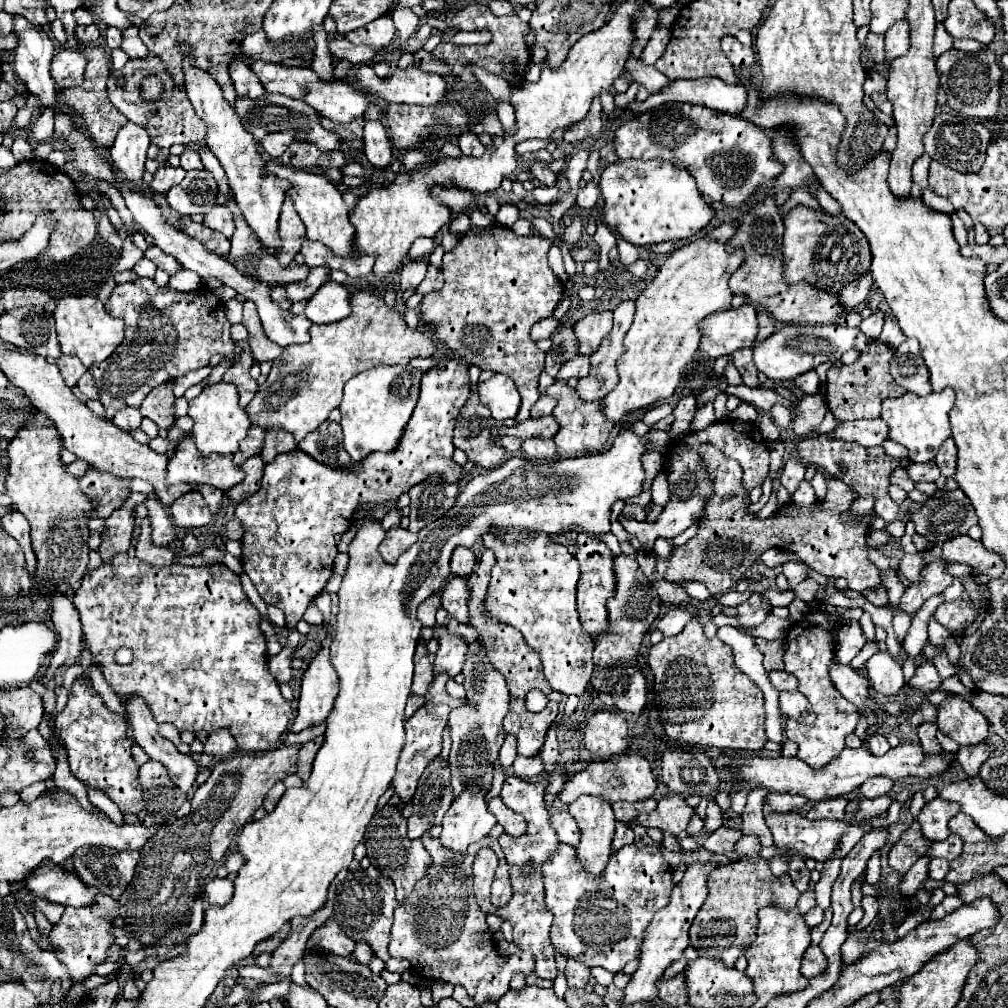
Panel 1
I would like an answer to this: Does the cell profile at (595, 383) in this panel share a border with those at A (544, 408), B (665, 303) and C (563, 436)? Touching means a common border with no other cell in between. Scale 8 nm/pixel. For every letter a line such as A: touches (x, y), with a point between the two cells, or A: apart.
A: apart
B: touches (621, 353)
C: touches (585, 399)

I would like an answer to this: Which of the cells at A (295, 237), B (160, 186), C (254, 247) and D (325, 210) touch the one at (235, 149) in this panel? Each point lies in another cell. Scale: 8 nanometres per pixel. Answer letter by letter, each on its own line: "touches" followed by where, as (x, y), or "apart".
A: touches (278, 225)
B: apart
C: touches (247, 224)
D: touches (286, 179)

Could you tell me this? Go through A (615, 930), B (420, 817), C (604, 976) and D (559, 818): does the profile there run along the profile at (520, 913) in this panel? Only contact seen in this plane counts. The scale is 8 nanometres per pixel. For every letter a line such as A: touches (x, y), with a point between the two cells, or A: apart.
A: touches (544, 896)
B: apart
C: apart
D: touches (553, 828)

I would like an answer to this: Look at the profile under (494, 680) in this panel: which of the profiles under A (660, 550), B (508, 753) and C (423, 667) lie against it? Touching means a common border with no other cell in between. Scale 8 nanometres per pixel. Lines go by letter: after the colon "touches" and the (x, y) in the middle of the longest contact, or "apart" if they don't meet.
A: apart
B: touches (500, 750)
C: apart

